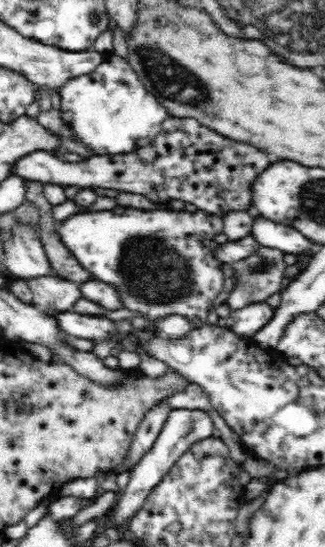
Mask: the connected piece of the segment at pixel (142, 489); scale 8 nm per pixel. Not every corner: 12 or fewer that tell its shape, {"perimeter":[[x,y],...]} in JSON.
{"perimeter":[[174,409],[116,500],[115,527],[198,440],[217,437],[207,411]]}

